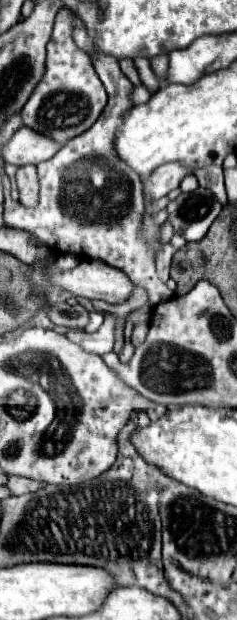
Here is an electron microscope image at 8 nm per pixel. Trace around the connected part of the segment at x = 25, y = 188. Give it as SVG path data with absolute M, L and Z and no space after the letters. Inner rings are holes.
M24 165L16 171L16 183L20 191L20 203L22 205L36 205L38 201L38 177L34 165Z

